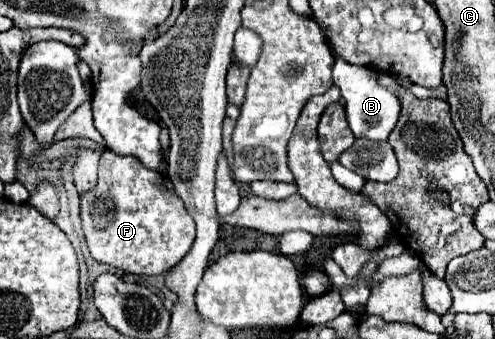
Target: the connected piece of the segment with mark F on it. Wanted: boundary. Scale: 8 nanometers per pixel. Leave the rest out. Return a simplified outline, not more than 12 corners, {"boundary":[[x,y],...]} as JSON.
{"boundary":[[105,150],[81,194],[91,256],[155,276],[195,240],[171,180]]}

